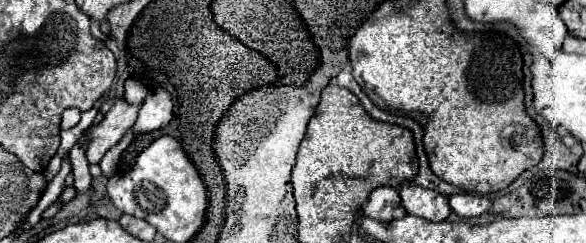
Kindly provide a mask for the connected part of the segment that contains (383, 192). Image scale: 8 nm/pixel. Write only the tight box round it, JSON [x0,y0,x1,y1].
[362,186,406,222]

